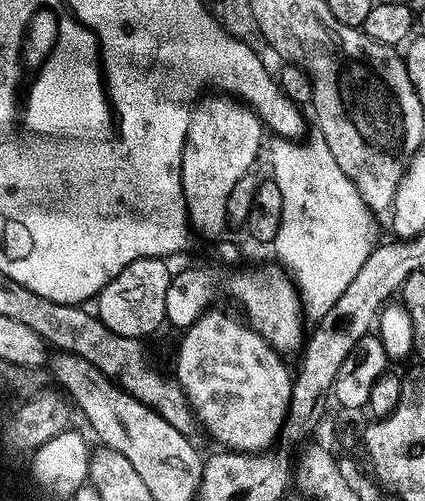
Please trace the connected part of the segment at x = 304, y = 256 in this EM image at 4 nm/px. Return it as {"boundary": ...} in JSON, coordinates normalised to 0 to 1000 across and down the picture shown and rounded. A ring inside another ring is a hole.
{"boundary":[[[680,273],[661,275],[671,277],[652,277],[642,285],[638,357],[656,369],[656,385],[666,385],[666,441],[638,493],[640,499],[652,499],[652,509],[661,515],[654,517],[659,527],[687,549],[708,585],[715,627],[729,639],[748,641],[772,625],[798,593],[807,591],[807,581],[833,559],[845,537],[852,537],[854,525],[864,521],[866,509],[889,483],[887,461],[878,455],[882,429],[861,409],[845,377],[835,377],[816,345],[798,337],[798,321],[779,313],[769,289],[755,275],[736,273],[729,285],[692,281]]]}

